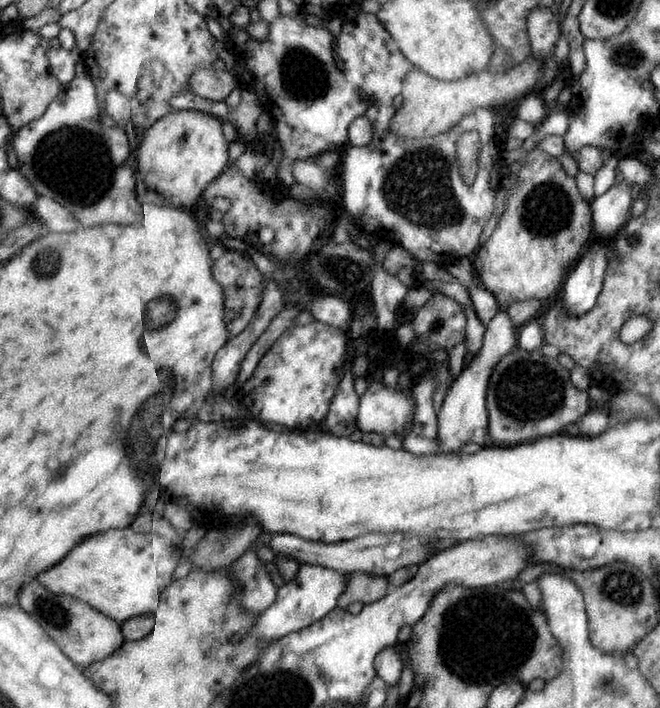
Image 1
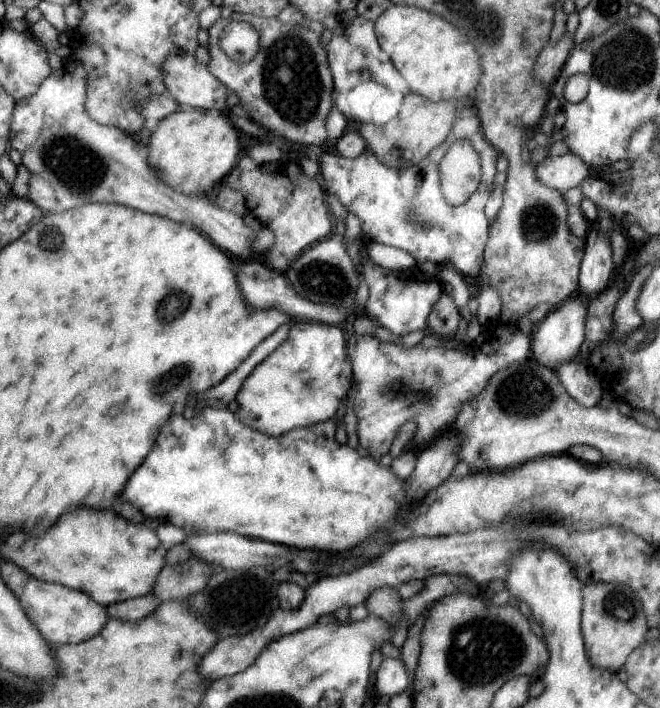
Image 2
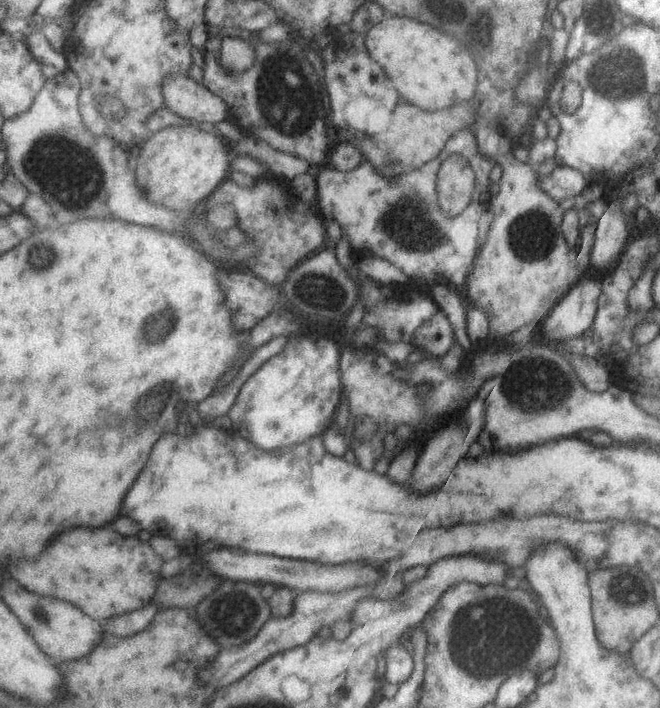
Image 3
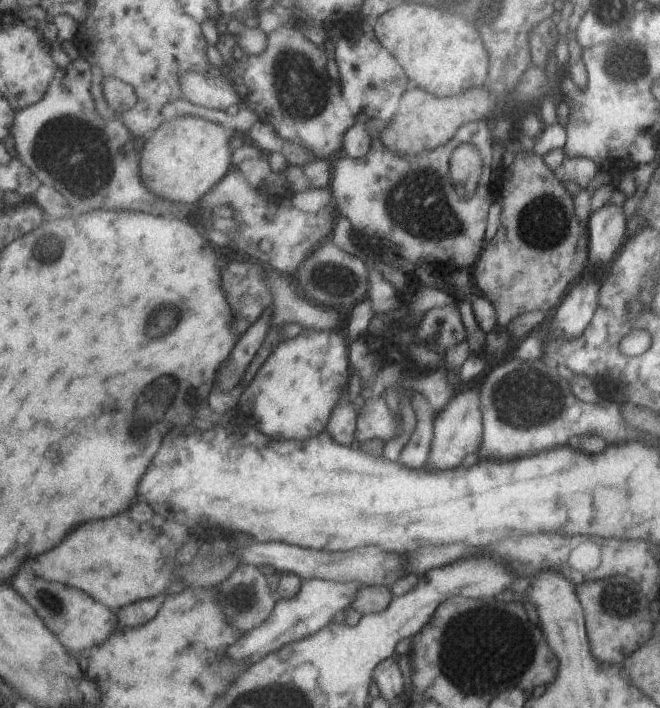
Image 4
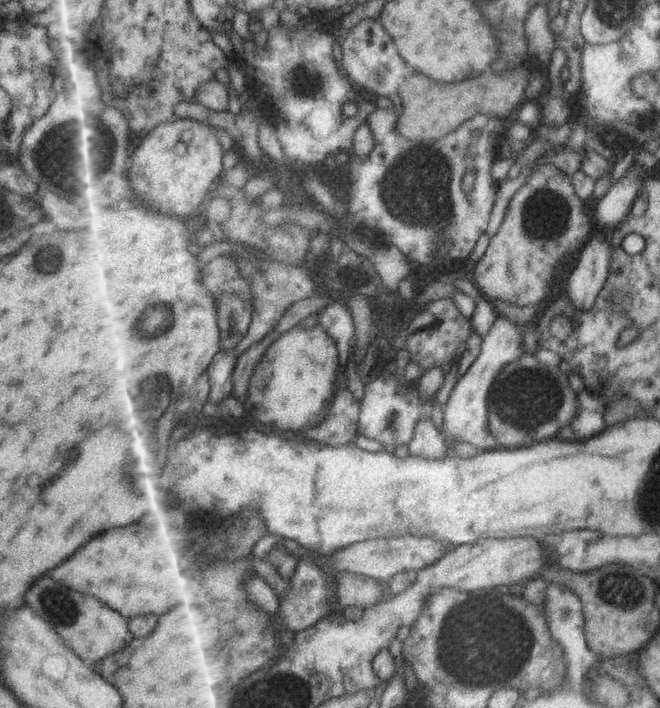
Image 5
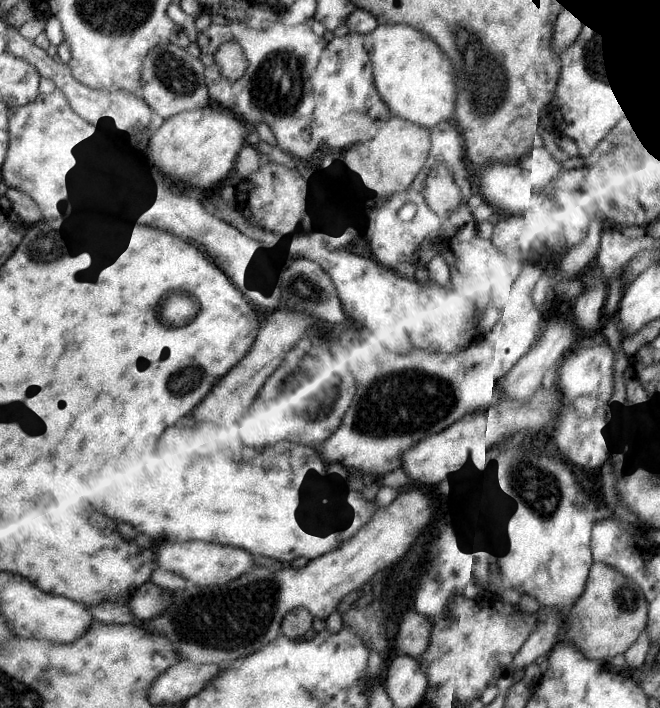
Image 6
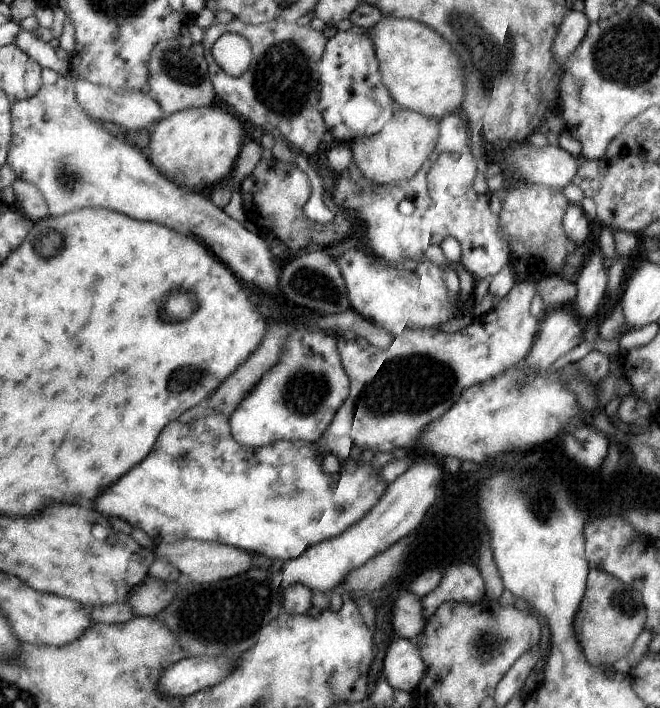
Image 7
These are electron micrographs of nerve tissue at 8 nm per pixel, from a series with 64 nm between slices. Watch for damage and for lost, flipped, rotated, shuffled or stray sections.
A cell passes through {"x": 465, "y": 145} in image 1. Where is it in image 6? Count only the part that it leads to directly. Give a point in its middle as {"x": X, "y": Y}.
{"x": 442, "y": 195}

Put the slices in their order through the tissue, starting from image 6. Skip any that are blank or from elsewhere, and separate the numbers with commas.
6, 7, 2, 3, 4, 1, 5

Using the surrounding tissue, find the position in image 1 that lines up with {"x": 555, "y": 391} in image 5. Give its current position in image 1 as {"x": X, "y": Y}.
{"x": 558, "y": 386}

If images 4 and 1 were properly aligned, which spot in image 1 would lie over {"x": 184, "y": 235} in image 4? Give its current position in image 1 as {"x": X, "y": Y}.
{"x": 185, "y": 223}

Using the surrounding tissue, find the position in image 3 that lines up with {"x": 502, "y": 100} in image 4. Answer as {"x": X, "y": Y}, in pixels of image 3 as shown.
{"x": 494, "y": 113}

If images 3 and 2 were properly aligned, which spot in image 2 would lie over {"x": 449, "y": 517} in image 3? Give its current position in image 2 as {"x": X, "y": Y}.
{"x": 441, "y": 530}

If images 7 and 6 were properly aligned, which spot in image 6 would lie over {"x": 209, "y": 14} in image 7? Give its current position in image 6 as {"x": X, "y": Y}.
{"x": 206, "y": 20}

